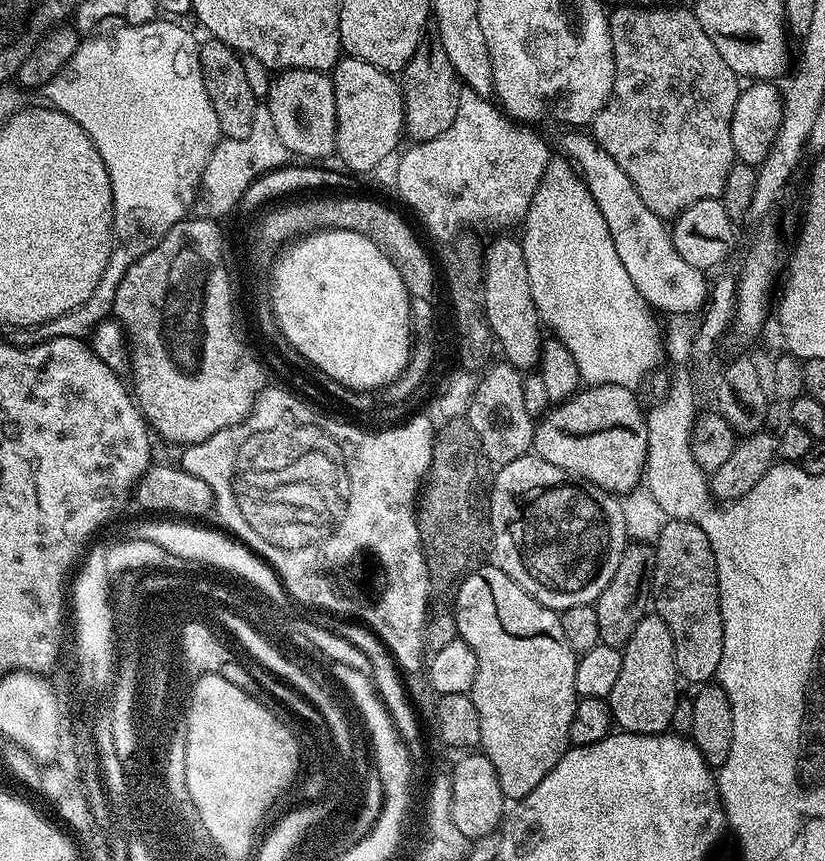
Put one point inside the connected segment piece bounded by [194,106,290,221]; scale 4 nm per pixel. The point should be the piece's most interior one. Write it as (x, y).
(234, 164)

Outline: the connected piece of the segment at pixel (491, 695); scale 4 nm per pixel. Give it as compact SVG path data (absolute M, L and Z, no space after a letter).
M499 566L488 567L475 568L466 578L466 582L462 582L454 601L454 609L456 608L454 617L457 622L459 639L464 640L466 646L470 646L470 650L474 650L474 658L478 658L478 674L474 674L474 686L470 695L474 706L478 706L478 722L482 722L480 748L484 755L490 758L490 762L494 762L494 774L498 774L498 786L502 786L502 794L509 801L518 802L522 798L526 798L526 794L530 794L530 790L534 790L534 786L538 786L538 782L542 782L542 778L546 778L546 774L550 774L550 770L554 770L554 766L564 757L570 747L568 739L570 718L574 718L578 699L574 686L574 670L578 653L572 649L570 642L566 642L566 634L562 634L562 622L553 609L542 606L533 596L526 594L526 590L522 590L522 586L518 586L518 582L509 578Z

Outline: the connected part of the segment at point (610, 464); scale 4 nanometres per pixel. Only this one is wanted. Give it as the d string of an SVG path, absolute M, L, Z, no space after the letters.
M601 382L581 387L569 400L549 407L535 425L532 452L541 456L550 466L562 466L562 470L581 480L589 480L602 490L613 494L628 492L644 479L644 463L648 457L648 417L640 409L637 393L626 386Z

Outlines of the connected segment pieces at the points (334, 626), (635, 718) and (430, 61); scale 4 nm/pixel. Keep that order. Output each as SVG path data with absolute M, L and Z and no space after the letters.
M316 610L311 613L310 619L313 623L326 630L333 631L340 638L346 639L351 645L356 646L366 654L367 661L370 662L371 682L375 685L377 695L383 700L389 715L395 724L396 730L408 748L426 748L426 740L420 737L420 724L416 721L416 712L412 709L412 704L408 701L408 696L404 693L404 684L400 681L402 677L401 669L392 656L392 652L380 641L379 636L371 628L359 623L353 622L348 618L341 618L333 613L323 610Z
M655 614L644 615L622 651L622 671L618 674L614 690L610 690L606 698L615 727L625 732L651 736L667 733L678 699L678 677L674 662L674 638L670 638L666 622Z
M426 34L400 73L405 135L414 142L430 141L451 126L462 87L460 77L443 49L439 35Z

